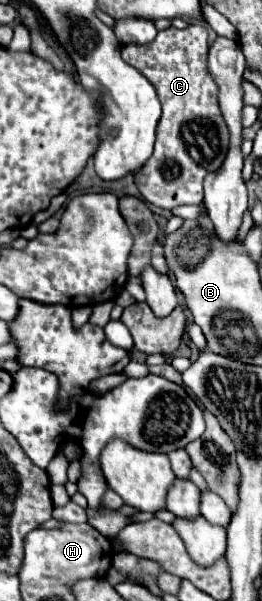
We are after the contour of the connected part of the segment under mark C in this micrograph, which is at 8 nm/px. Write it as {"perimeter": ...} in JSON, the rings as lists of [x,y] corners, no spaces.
{"perimeter":[[[199,22],[189,24],[183,30],[177,30],[173,26],[161,30],[149,46],[121,48],[123,60],[145,74],[145,78],[155,86],[159,102],[163,106],[163,116],[157,124],[155,150],[135,174],[135,184],[147,202],[165,210],[173,210],[183,204],[203,204],[203,178],[219,170],[229,150],[229,130],[219,110],[219,86],[215,86],[215,80],[211,78],[211,74],[207,74],[207,50],[207,30]]]}

